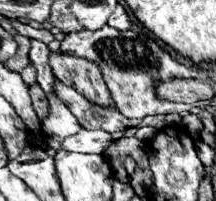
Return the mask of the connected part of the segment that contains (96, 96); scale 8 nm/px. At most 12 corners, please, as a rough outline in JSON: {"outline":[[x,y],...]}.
{"outline":[[50,52],[60,82],[102,108],[114,108],[102,72],[90,60]]}

